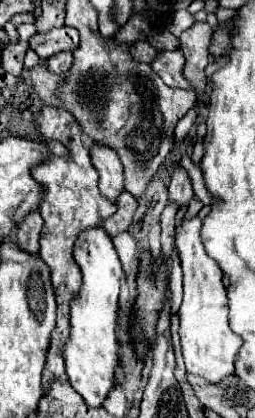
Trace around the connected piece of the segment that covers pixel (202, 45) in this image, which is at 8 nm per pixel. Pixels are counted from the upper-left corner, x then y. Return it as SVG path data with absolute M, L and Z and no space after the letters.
M196 22L190 30L186 30L180 36L180 50L186 58L184 78L190 82L190 88L196 92L196 98L202 106L208 106L208 100L206 100L208 78L204 70L208 66L210 36L212 36L212 28L206 22Z

